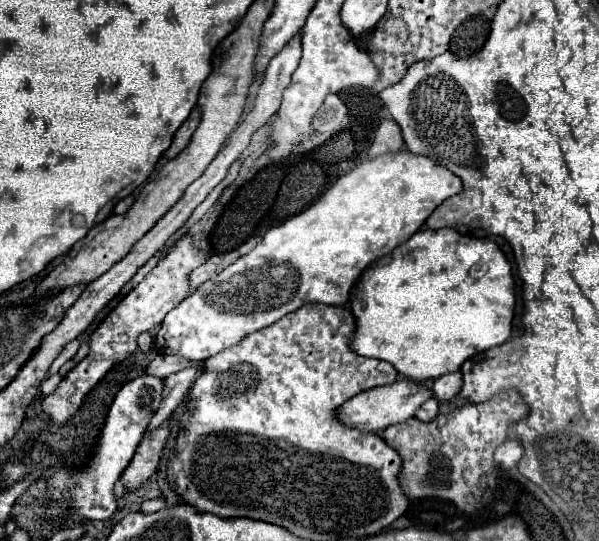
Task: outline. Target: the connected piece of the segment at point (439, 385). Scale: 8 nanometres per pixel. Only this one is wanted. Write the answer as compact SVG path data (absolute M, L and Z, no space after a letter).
M451 372L433 382L433 394L437 400L451 400L461 390L461 372Z

